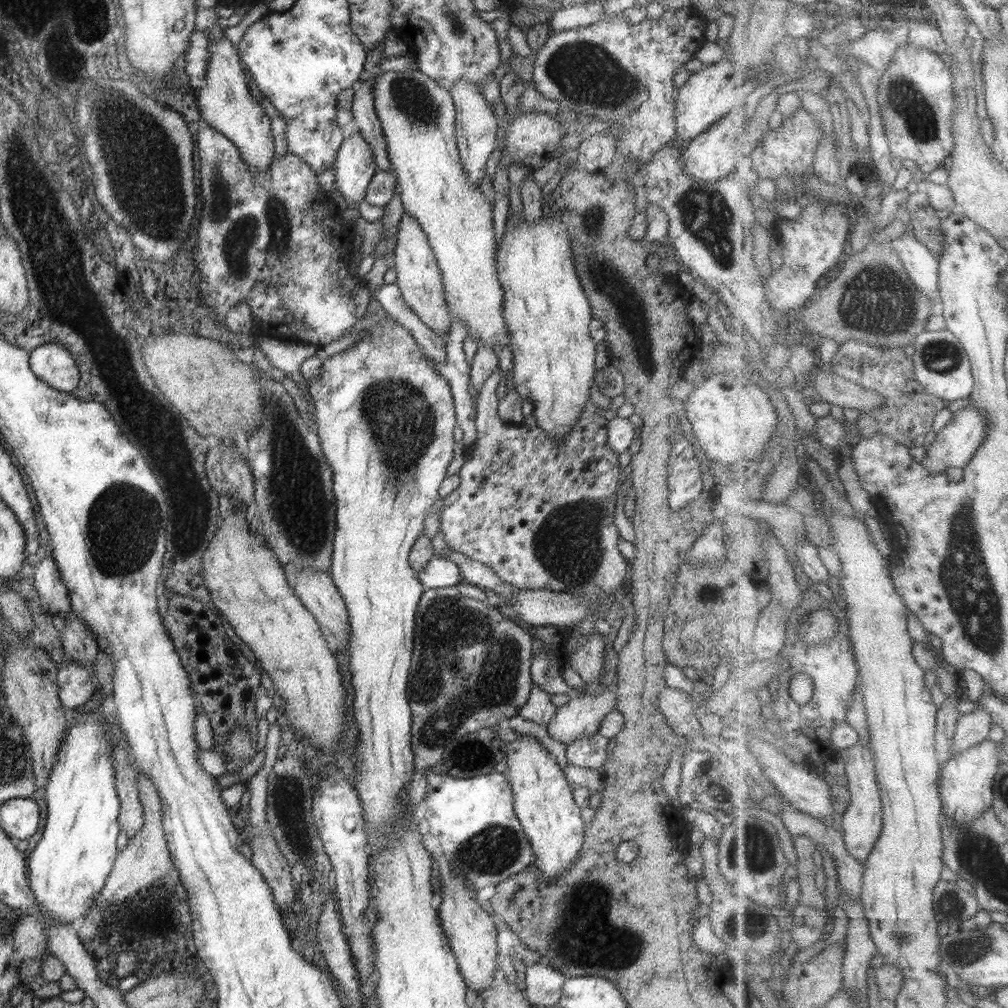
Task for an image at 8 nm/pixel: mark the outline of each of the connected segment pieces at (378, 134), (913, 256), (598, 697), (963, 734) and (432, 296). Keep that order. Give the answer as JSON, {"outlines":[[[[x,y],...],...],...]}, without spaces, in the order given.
{"outlines":[[[[360,80],[354,84],[353,90],[354,97],[351,111],[355,123],[358,125],[359,133],[372,147],[377,170],[392,172],[381,122],[375,113],[372,86],[368,81]]],[[[915,235],[894,238],[891,244],[898,250],[913,281],[933,298],[935,306],[941,311],[940,258]]],[[[600,688],[598,692],[586,690],[584,696],[566,698],[558,712],[547,723],[548,734],[568,746],[574,740],[590,738],[599,733],[602,720],[615,709],[615,688]]],[[[980,706],[977,712],[960,717],[956,741],[954,741],[954,749],[952,749],[955,753],[953,756],[964,753],[974,746],[980,746],[990,738],[994,722],[992,715],[986,708]]],[[[404,214],[399,222],[396,235],[396,247],[392,252],[394,270],[397,272],[396,284],[406,304],[418,314],[420,321],[428,326],[436,335],[444,336],[452,325],[452,316],[445,299],[444,281],[441,270],[434,258],[434,252],[428,244],[428,237],[420,224]]]]}

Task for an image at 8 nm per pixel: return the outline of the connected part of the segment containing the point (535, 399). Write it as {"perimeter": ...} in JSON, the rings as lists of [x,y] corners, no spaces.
{"perimeter":[[[521,214],[513,232],[505,229],[496,252],[495,267],[504,293],[504,325],[508,329],[509,349],[513,354],[513,386],[522,400],[533,404],[531,415],[536,418],[537,426],[554,440],[563,440],[585,413],[597,371],[597,345],[589,334],[593,320],[591,304],[580,284],[572,256],[566,225],[550,219],[547,214],[543,214],[538,224],[531,226]]]}

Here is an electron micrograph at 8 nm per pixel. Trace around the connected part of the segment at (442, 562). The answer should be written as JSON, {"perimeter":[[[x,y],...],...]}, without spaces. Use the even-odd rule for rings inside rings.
{"perimeter":[[[437,555],[416,574],[417,579],[428,589],[455,587],[463,581],[459,566],[450,559]]]}

